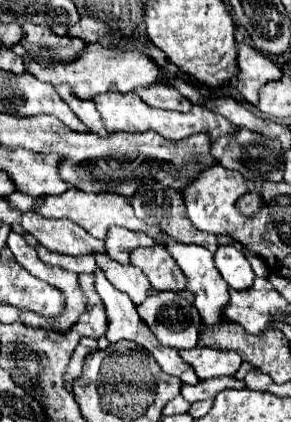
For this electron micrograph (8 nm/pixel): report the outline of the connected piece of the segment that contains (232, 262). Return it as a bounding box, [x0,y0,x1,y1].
[213,245,255,289]

